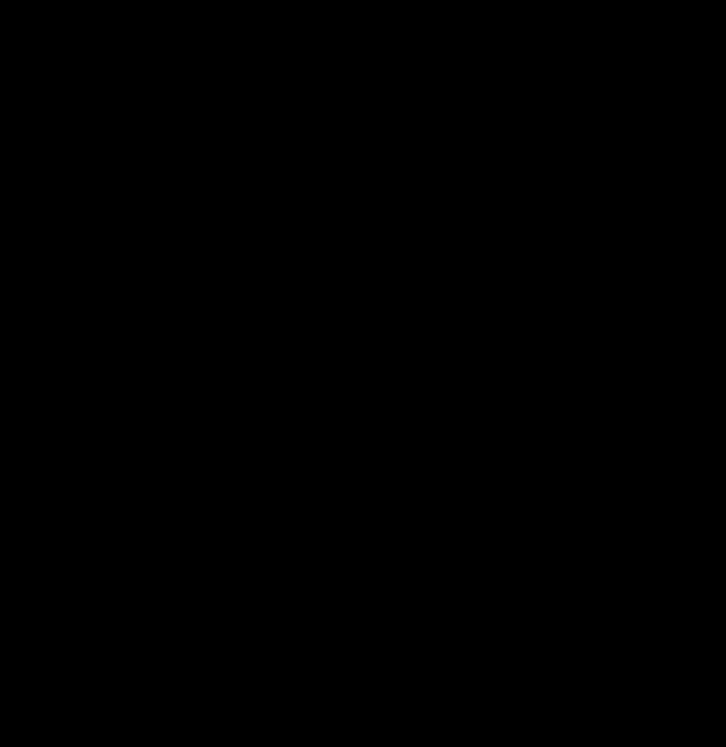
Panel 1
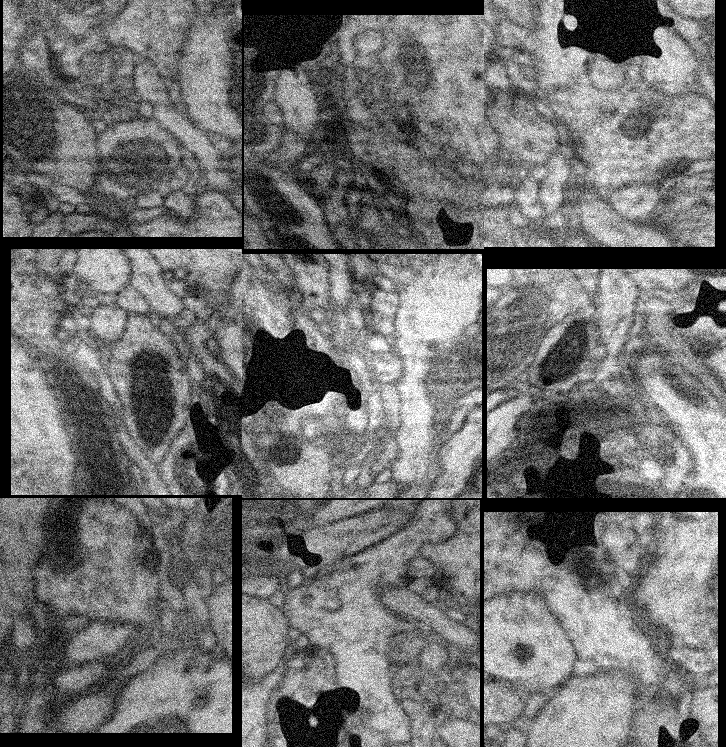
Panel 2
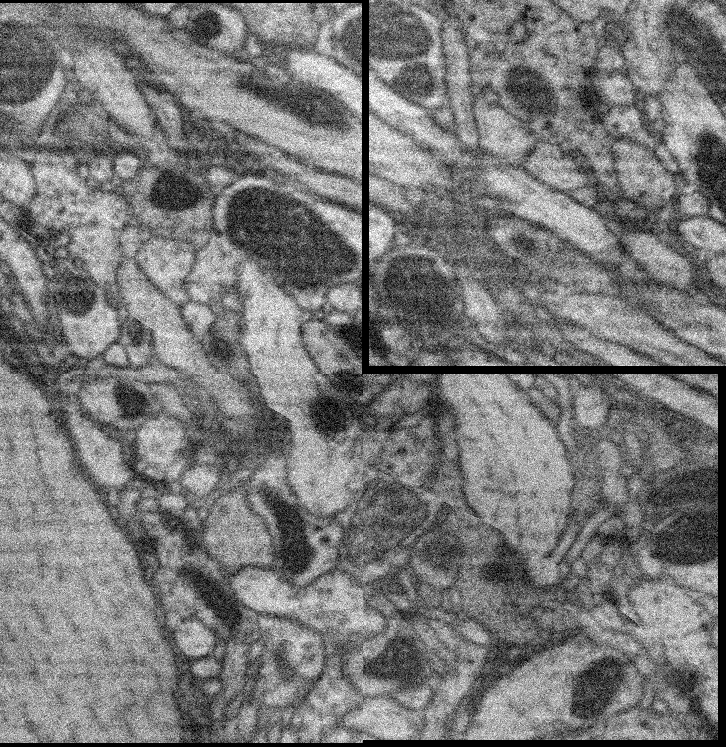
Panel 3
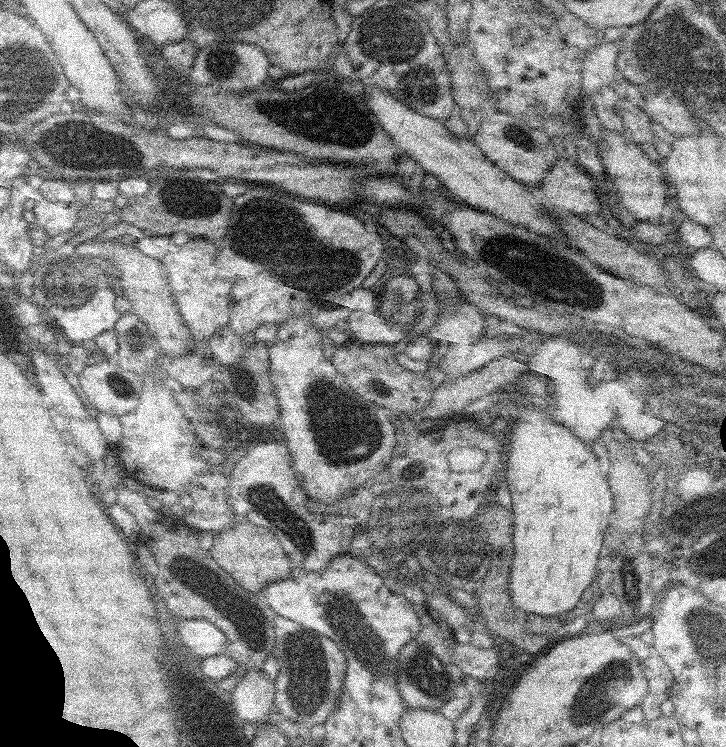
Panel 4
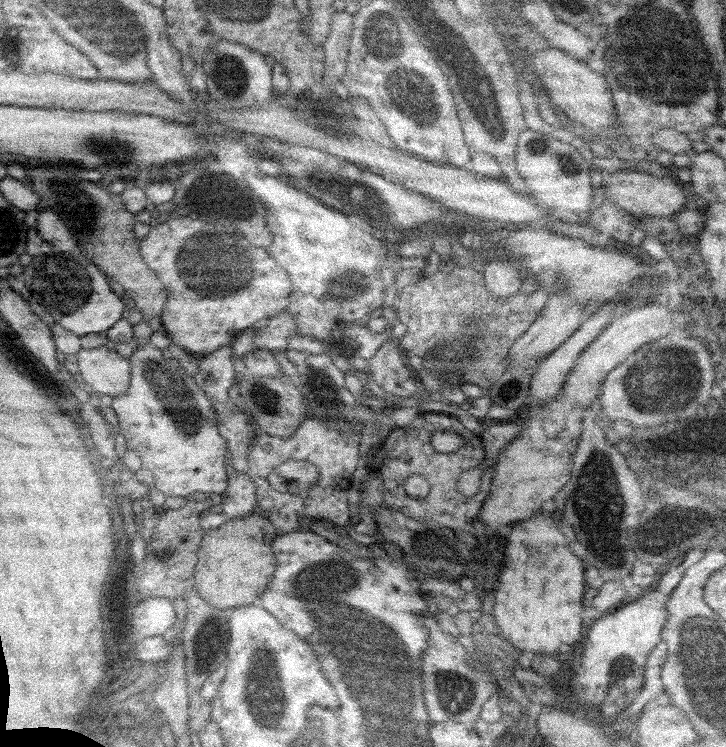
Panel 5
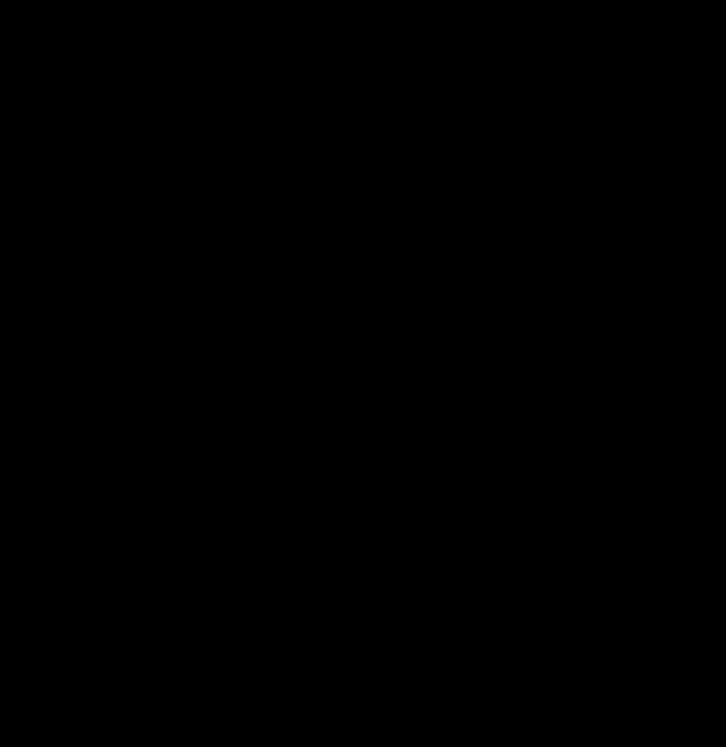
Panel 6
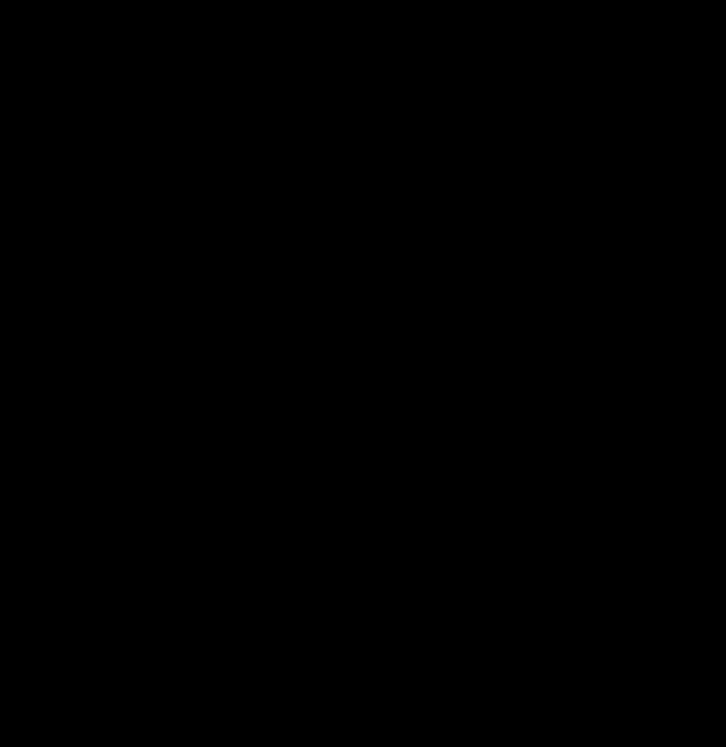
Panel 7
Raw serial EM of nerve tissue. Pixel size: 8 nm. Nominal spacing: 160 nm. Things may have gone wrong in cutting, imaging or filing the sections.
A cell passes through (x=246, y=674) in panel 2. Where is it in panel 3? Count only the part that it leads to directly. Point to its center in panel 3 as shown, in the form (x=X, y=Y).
(x=232, y=535)

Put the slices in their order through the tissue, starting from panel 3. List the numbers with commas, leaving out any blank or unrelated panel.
3, 4, 5, 2

